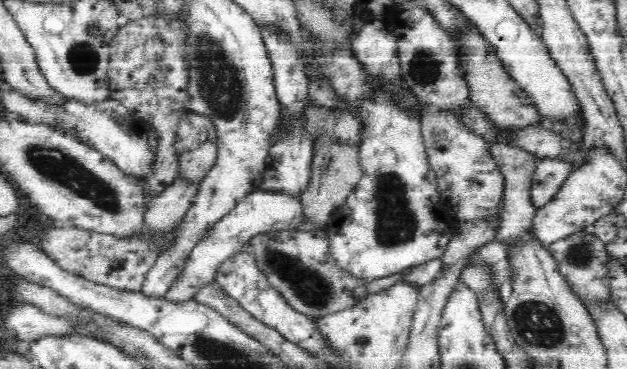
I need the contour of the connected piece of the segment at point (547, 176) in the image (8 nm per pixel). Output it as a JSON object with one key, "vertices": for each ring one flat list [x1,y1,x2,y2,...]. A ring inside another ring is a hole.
{"vertices":[[538,161,532,174,533,184,529,189,530,204,534,209,550,203,571,172,570,164,566,162]]}

